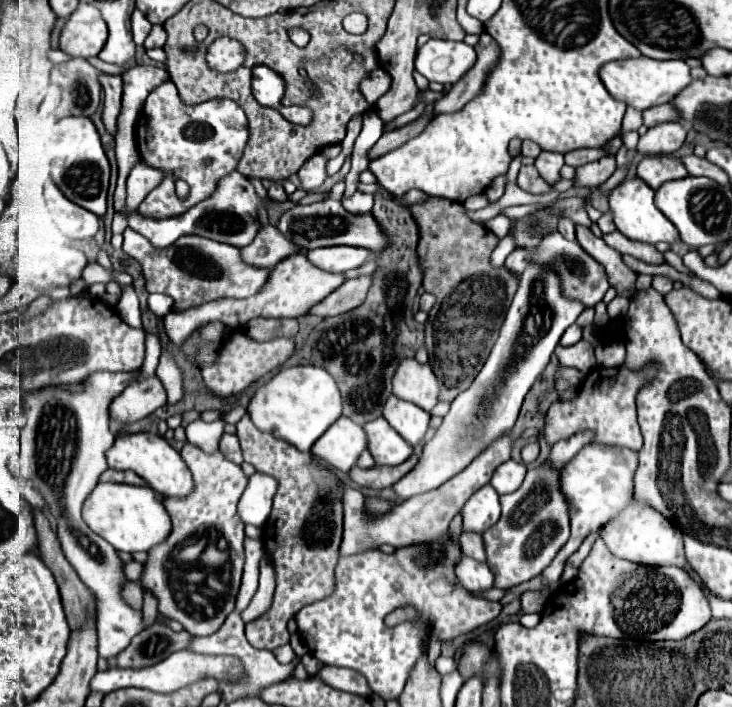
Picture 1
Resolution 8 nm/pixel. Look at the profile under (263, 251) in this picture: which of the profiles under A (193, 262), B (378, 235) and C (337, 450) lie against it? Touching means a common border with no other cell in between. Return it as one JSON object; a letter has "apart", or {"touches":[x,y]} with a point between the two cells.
{"A":{"touches":[250,263]},"B":{"touches":[289,239]},"C":"apart"}

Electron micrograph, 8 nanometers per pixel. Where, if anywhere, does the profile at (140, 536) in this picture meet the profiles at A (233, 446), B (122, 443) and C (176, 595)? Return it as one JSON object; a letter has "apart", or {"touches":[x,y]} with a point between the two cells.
{"A":"apart","B":{"touches":[154,491]},"C":{"touches":[170,522]}}

